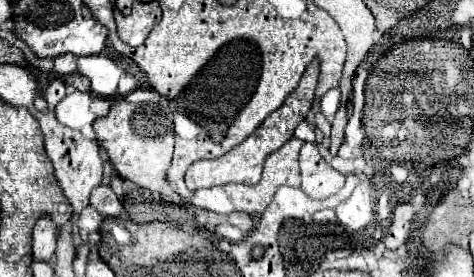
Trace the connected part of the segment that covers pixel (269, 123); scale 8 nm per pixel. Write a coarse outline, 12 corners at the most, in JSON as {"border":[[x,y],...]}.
{"border":[[320,60],[286,102],[220,158],[198,160],[186,186],[256,184],[314,102]]}

